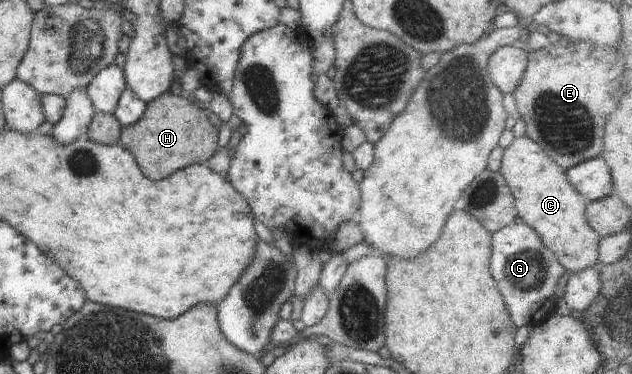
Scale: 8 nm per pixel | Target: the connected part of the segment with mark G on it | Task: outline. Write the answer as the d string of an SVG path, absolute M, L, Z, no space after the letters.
M512 224L492 234L491 273L515 328L539 324L556 311L555 287L565 269L530 226Z

